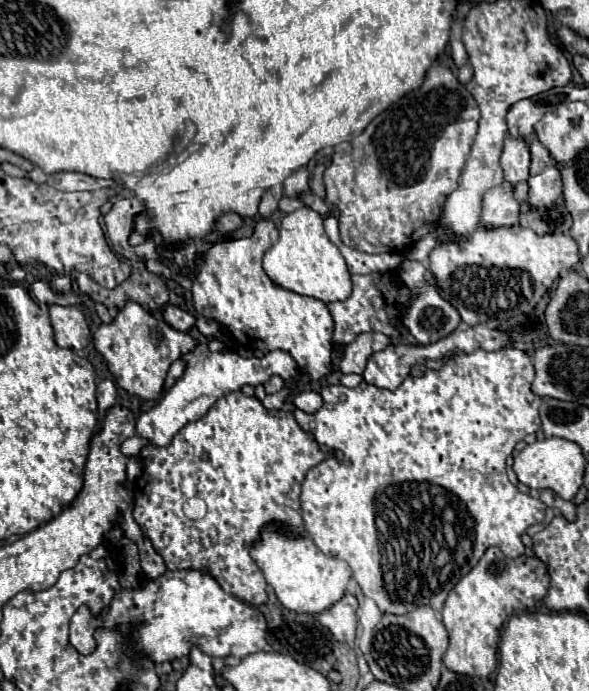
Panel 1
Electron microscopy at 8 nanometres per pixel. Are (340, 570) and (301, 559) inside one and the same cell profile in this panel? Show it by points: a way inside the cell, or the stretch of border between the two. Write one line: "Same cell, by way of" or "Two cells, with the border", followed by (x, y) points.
Same cell, by way of (321, 561)

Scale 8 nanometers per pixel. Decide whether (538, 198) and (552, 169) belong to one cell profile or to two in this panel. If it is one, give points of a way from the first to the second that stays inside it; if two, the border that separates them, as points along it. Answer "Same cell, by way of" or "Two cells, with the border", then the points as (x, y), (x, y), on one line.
Same cell, by way of (548, 186)

